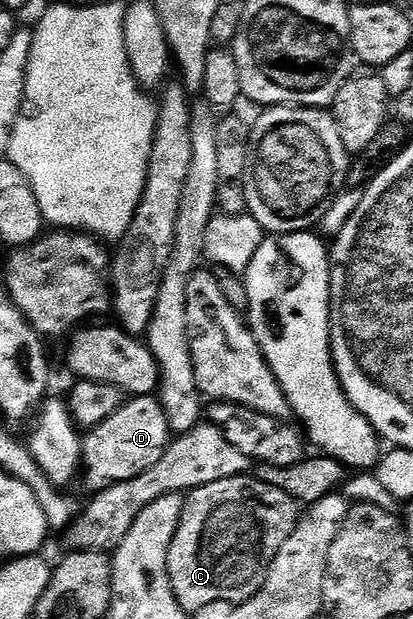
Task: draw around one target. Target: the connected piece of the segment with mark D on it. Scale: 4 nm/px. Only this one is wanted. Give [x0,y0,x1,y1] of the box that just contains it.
[81,397,172,495]

